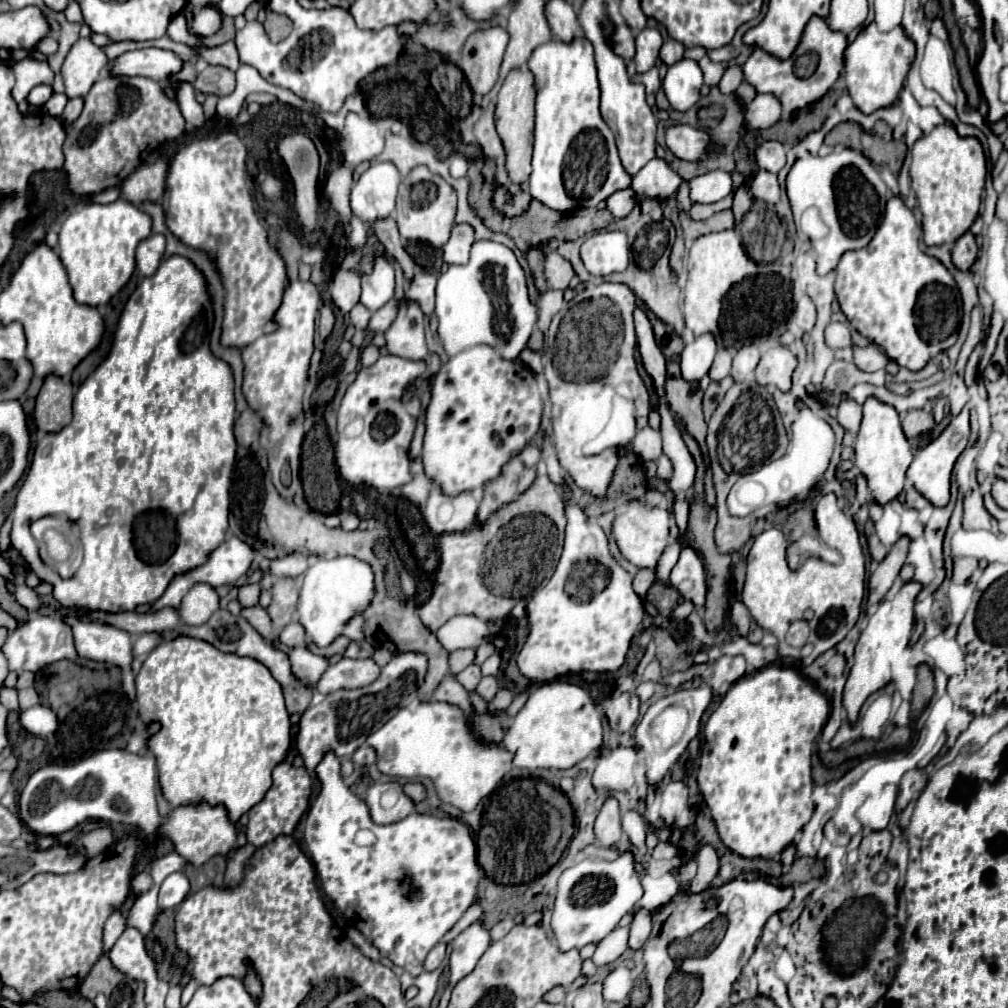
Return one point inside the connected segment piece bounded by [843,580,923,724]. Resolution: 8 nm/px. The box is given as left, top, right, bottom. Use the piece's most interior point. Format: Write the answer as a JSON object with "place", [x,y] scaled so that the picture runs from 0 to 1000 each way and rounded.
{"place":[882,624]}

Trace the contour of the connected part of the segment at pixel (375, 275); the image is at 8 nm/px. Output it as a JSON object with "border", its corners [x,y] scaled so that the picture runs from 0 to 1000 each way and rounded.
{"border":[[[374,254],[370,270],[358,276],[358,302],[364,308],[372,310],[390,296],[390,286],[392,286],[392,268],[380,254]]]}

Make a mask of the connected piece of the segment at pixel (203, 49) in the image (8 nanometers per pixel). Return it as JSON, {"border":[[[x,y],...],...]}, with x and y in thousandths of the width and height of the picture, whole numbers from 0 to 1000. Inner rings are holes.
{"border":[[[223,42],[219,46],[213,46],[213,48],[207,48],[207,46],[191,46],[193,54],[197,58],[201,58],[203,62],[207,63],[219,63],[227,69],[235,69],[237,67],[237,56],[235,56],[235,48],[233,48],[233,42]]]}

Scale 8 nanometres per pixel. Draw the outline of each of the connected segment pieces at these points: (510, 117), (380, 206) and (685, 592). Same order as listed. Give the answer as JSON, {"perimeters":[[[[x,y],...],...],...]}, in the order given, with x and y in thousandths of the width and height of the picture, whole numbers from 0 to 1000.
{"perimeters":[[[[509,67],[493,95],[491,127],[503,153],[503,173],[507,181],[519,183],[527,173],[527,149],[529,149],[529,117],[531,117],[531,79],[525,67]]],[[[368,161],[366,169],[356,175],[348,190],[348,208],[360,220],[382,216],[392,208],[396,169],[388,161]]],[[[676,544],[676,554],[666,565],[666,579],[691,603],[699,599],[699,565],[695,554],[689,550],[688,544]]]]}

